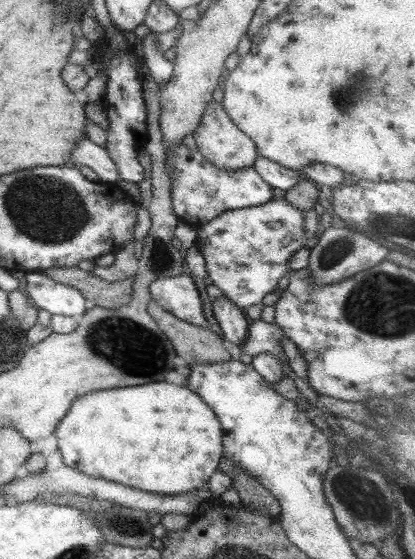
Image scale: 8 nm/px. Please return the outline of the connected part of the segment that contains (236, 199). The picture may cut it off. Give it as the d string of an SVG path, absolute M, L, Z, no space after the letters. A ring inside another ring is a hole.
M182 144L170 149L173 152L164 158L164 166L173 170L169 178L170 202L178 222L197 230L222 212L260 206L272 200L272 188L260 179L252 166L222 170L210 164L198 151L188 151Z

